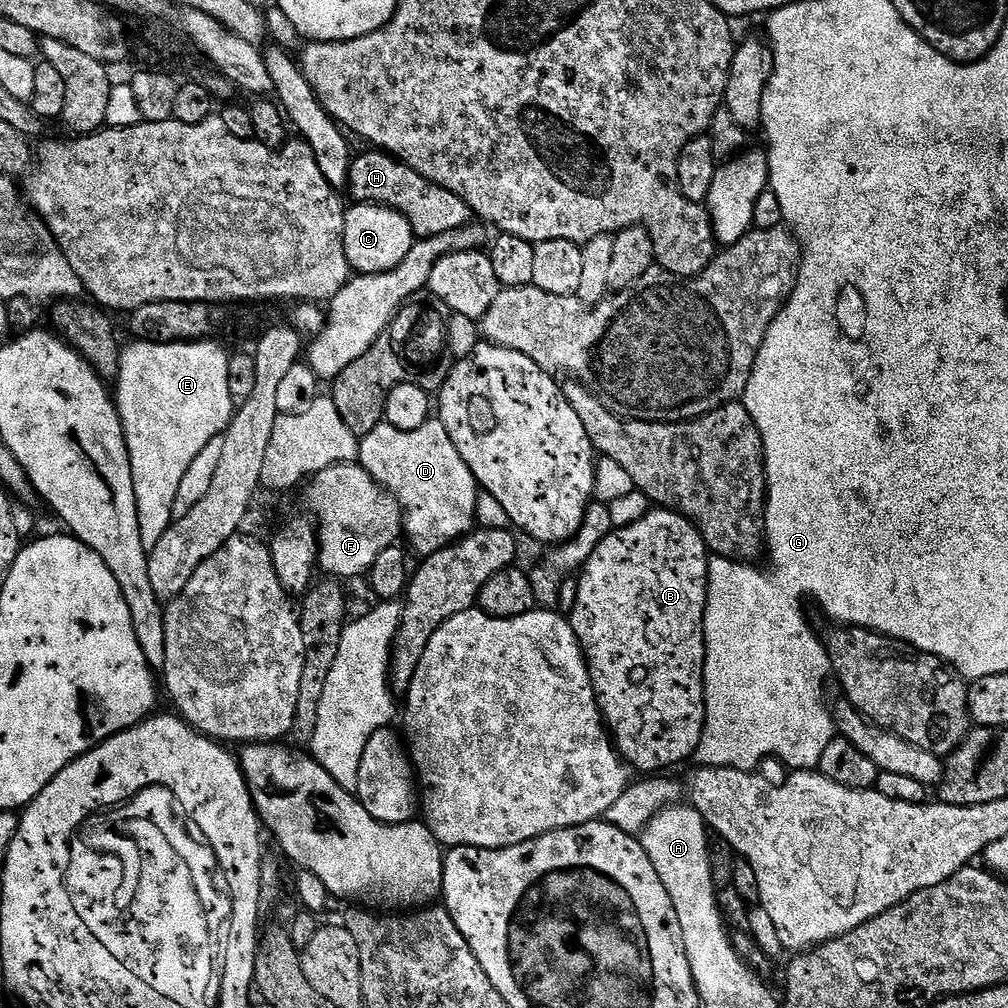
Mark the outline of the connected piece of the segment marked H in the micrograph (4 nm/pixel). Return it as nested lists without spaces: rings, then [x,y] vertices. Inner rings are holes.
[[[379,150],[357,151],[348,165],[346,187],[357,204],[380,204],[383,208],[392,208],[406,222],[410,222],[413,237],[429,240],[438,234],[450,234],[450,230],[465,228],[473,219],[470,206],[458,198],[458,194],[450,194],[442,186],[430,182],[430,178],[422,178],[418,170],[403,164],[396,156]]]

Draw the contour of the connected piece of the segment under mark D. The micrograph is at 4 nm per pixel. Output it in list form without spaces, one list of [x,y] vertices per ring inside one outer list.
[[[430,418],[418,430],[405,432],[385,422],[359,437],[359,441],[358,462],[400,504],[404,513],[402,532],[412,543],[413,553],[420,552],[421,557],[434,554],[477,527],[476,479],[470,466],[462,462],[462,454],[450,442],[450,434],[446,434],[446,426],[439,418]]]

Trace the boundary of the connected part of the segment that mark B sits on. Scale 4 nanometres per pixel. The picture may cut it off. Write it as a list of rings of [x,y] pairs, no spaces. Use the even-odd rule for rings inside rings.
[[[659,506],[649,510],[640,521],[624,528],[613,527],[612,533],[590,554],[590,558],[579,573],[580,585],[576,588],[576,601],[572,604],[570,619],[572,629],[578,638],[580,648],[584,652],[584,661],[588,663],[588,673],[594,686],[596,701],[605,725],[610,729],[610,735],[616,745],[617,752],[625,761],[640,774],[660,774],[663,768],[672,768],[683,760],[692,760],[696,755],[696,747],[704,733],[704,611],[708,605],[708,562],[710,553],[700,531],[694,527],[681,512],[672,512]]]

